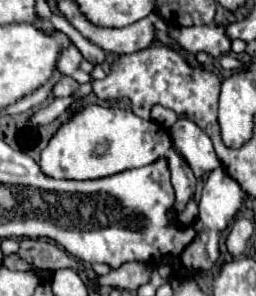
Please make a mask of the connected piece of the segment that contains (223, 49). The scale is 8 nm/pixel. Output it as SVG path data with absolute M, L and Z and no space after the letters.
M192 25L192 27L174 27L170 31L184 49L190 53L206 51L212 57L226 55L230 51L230 37L226 35L226 25Z

